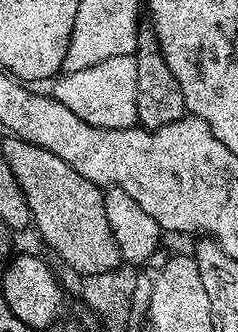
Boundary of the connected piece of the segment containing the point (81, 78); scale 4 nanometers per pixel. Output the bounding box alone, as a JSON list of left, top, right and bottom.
[51,67,137,129]

